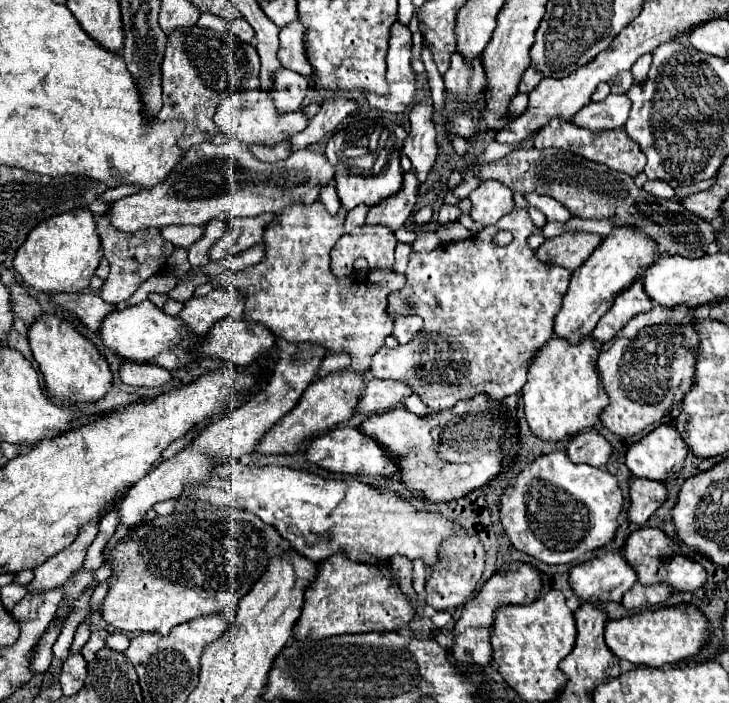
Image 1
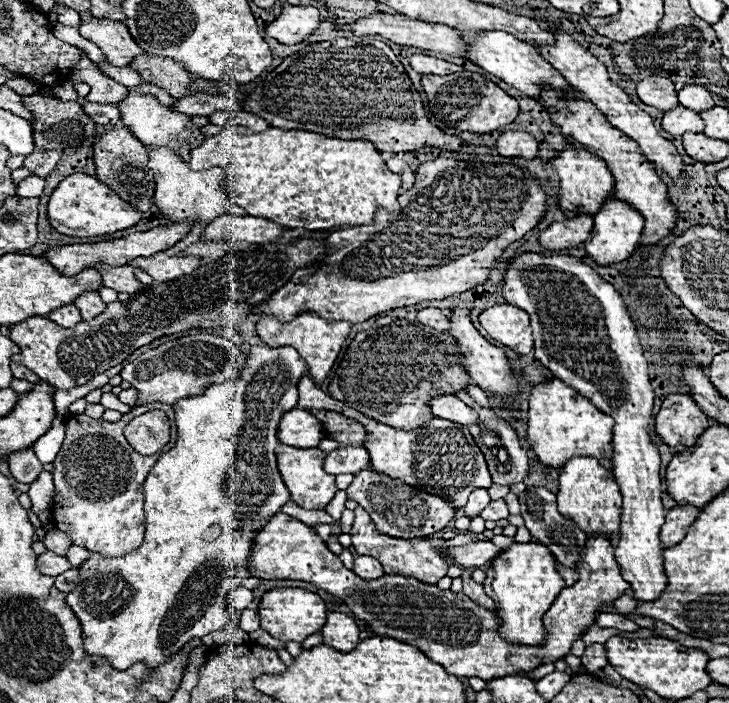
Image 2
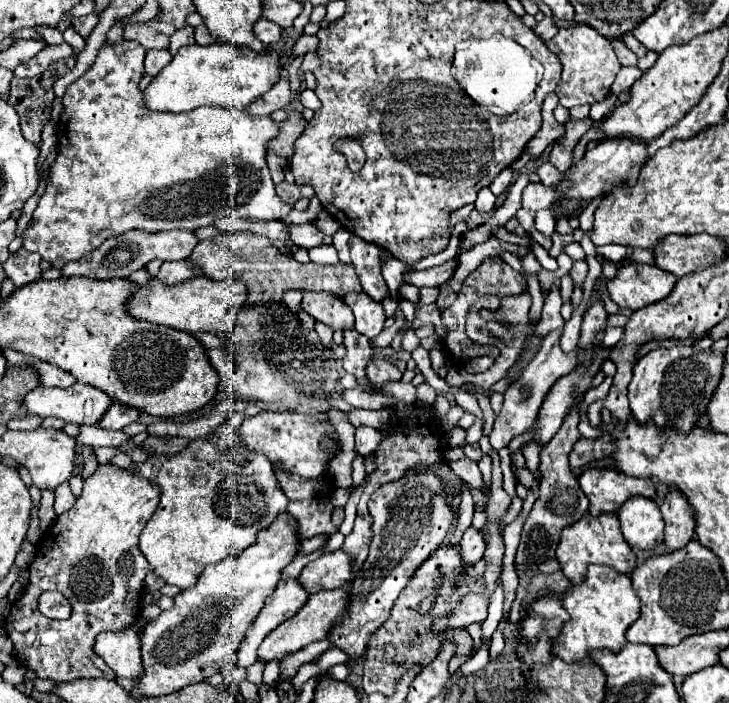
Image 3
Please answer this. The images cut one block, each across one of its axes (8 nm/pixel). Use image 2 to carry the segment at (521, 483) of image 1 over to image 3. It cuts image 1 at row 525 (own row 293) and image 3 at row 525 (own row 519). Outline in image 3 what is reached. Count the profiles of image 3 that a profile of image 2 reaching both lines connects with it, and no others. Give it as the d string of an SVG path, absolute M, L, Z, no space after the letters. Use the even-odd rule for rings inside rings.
M628 498L618 510L618 518L622 534L634 550L650 550L664 540L664 520L654 500Z

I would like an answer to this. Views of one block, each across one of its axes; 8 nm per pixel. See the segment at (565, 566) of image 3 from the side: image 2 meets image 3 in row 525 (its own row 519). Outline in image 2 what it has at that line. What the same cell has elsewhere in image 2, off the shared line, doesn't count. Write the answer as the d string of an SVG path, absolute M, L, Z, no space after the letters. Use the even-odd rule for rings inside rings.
M574 456L560 470L558 480L560 480L560 490L556 496L558 496L560 514L572 518L588 536L604 534L608 538L616 538L616 530L620 530L622 498L612 470L600 466L596 458Z

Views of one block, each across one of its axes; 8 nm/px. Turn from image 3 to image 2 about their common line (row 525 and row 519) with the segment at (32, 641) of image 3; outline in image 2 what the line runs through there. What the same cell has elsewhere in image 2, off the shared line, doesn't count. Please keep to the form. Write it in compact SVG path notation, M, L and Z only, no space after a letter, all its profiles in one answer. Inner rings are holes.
M152 404L134 406L128 414L124 414L118 422L106 422L106 420L92 420L84 414L72 416L66 422L66 440L54 460L54 506L52 506L52 522L58 530L66 532L70 540L78 546L88 548L90 552L100 552L104 556L120 556L136 550L144 540L144 480L158 460L158 456L140 456L124 438L122 430L124 426L140 416L142 412L154 410Z

